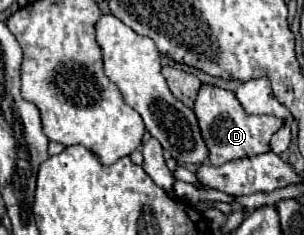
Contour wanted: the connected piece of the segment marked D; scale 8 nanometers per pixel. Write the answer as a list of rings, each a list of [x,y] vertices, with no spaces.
[[[213,85],[201,87],[193,111],[199,119],[201,135],[209,149],[209,165],[223,165],[239,157],[255,157],[271,151],[269,141],[283,127],[283,119],[275,115],[247,115],[231,91]]]

